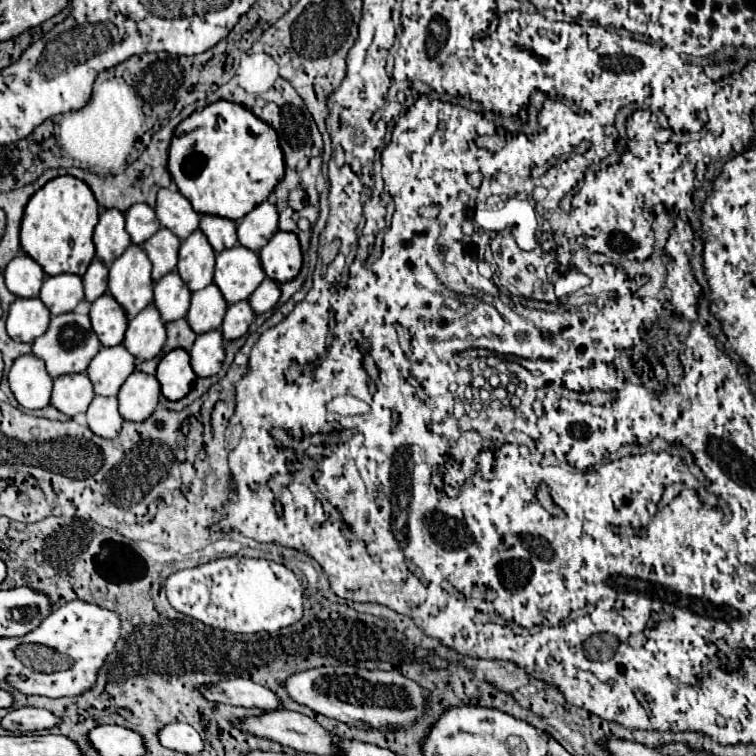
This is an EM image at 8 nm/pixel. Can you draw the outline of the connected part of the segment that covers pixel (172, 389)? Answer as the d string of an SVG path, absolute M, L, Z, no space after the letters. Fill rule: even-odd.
M183 349L167 353L159 361L155 377L161 385L161 395L169 401L179 401L181 397L185 397L197 379L189 365L189 353Z

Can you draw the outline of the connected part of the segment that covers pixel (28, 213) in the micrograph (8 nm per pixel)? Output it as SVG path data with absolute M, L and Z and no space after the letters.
M63 175L47 181L27 203L21 221L21 249L41 265L47 275L83 275L95 257L91 241L99 205L91 189L77 177Z

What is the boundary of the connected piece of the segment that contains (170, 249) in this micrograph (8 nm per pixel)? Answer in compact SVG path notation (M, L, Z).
M159 229L151 239L147 239L141 245L153 265L153 271L151 271L153 281L159 281L167 273L175 271L179 245L181 245L181 241L169 229Z

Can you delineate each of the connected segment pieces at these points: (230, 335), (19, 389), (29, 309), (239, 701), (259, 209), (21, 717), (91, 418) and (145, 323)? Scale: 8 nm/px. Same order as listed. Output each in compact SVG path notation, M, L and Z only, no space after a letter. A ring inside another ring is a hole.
M239 301L235 305L227 307L221 331L223 331L223 339L225 341L233 341L239 339L247 333L249 325L253 321L253 311L249 307L249 301Z
M21 355L15 359L9 371L9 387L17 399L17 403L27 409L43 409L49 405L53 379L45 371L45 363L37 357Z
M17 297L7 313L7 333L13 341L33 343L39 335L47 331L49 319L49 309L41 303L41 299Z
M225 679L209 685L197 687L199 695L213 703L241 705L241 707L257 707L263 711L279 709L279 699L265 687L249 681L249 679Z
M261 203L237 223L239 245L259 251L277 233L277 209L273 203Z
M21 707L11 709L3 719L1 727L11 733L33 733L33 731L45 731L59 723L55 715L51 715L47 709L35 709L35 707Z
M95 397L87 409L89 429L105 439L117 437L121 429L121 415L117 411L117 397Z
M147 305L135 319L129 321L123 345L135 359L149 361L155 355L159 355L163 343L165 323L161 321L155 305Z

